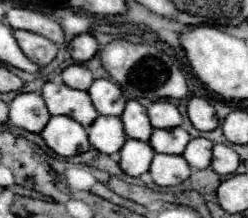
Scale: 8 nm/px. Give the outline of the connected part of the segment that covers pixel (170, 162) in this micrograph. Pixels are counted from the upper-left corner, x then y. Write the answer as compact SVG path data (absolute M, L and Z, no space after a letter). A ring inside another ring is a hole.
M156 153L150 165L150 175L156 185L172 187L188 179L190 167L182 155L160 155Z

